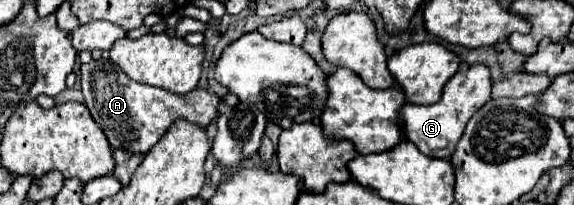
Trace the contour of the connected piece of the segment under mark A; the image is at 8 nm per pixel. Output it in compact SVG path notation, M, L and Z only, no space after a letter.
M93 60L89 64L83 64L81 84L85 106L89 108L99 128L105 132L111 148L123 148L131 154L147 154L175 120L183 118L191 124L207 128L217 118L217 108L221 104L219 96L209 94L203 88L195 88L185 96L177 96L161 88L133 82L119 68L115 68L115 64L109 66L107 60Z

